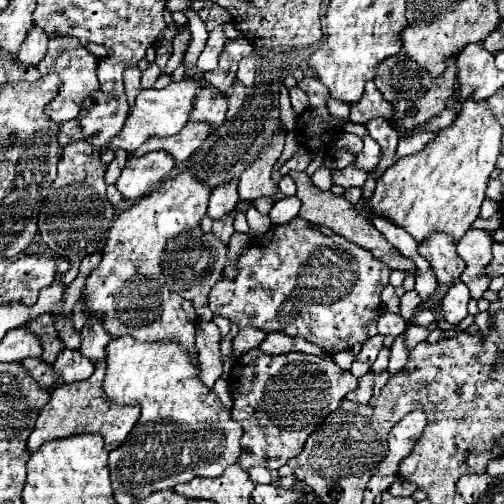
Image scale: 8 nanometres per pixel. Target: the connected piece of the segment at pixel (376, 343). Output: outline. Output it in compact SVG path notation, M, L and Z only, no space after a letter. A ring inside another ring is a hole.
M374 335L370 337L364 345L362 345L362 351L356 355L356 361L360 363L366 363L366 365L372 365L378 357L378 351L382 349L382 341L384 341L384 335Z

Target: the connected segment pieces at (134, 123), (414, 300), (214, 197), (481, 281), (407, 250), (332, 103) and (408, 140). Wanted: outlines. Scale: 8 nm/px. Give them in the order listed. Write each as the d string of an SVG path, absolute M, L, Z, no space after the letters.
M184 77L182 81L172 81L168 87L164 89L144 89L138 97L136 97L136 105L128 115L126 125L122 127L122 133L118 133L118 137L114 137L114 141L110 141L110 149L120 147L124 151L134 151L138 149L138 145L142 145L148 137L158 135L158 137L170 137L176 135L186 123L188 123L188 115L194 109L194 101L196 101L196 93L200 91L202 83L200 77Z
M415 290L407 291L400 298L399 315L405 320L409 321L413 316L414 311L421 305L422 300Z
M230 181L212 191L210 203L208 203L208 217L222 219L224 215L228 215L236 209L236 203L240 201L238 193L236 193L236 185L238 185L238 181Z
M468 229L464 237L458 241L458 255L466 263L460 281L468 285L470 295L474 299L480 299L490 285L486 265L492 259L492 243L492 235L484 229Z
M374 215L372 219L374 227L388 239L388 243L392 243L404 257L408 259L414 259L418 253L416 253L416 241L404 231L404 229L398 229L396 225L390 225L390 221L380 221L378 215Z
M330 98L327 101L327 108L330 115L336 119L345 119L347 120L350 114L350 106L347 103L344 103L340 100Z
M424 131L414 134L412 137L400 138L397 146L395 161L402 156L408 156L421 151L428 141L435 137L435 132Z

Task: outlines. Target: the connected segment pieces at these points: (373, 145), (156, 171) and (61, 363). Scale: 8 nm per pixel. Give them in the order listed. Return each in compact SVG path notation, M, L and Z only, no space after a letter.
M370 135L363 138L363 143L363 150L356 156L353 164L363 171L371 172L382 159L382 149Z
M154 151L146 157L128 159L120 179L116 181L116 189L126 201L136 203L144 195L148 195L158 183L162 183L172 169L174 161L170 161L168 153L160 151Z
M62 349L58 353L54 367L54 377L56 377L56 385L64 385L64 383L74 383L74 381L82 381L86 377L92 375L94 371L94 363L86 361L78 351L68 351Z

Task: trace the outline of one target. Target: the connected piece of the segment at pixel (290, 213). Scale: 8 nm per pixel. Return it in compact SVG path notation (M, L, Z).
M284 197L284 199L276 199L270 211L270 219L272 223L286 223L290 219L294 219L294 215L298 215L300 211L300 201L298 197Z

